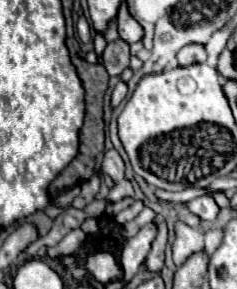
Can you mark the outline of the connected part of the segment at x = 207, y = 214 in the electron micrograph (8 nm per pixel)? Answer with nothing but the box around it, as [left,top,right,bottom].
[187,196,219,222]

